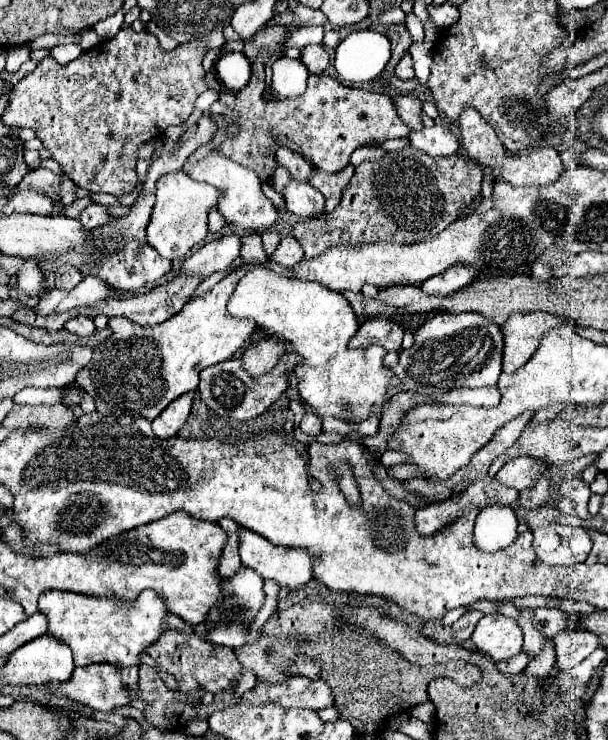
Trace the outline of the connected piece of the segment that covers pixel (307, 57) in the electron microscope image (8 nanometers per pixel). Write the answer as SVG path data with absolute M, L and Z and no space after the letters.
M308 45L302 49L302 55L300 55L302 63L308 67L308 71L312 75L322 75L324 69L328 67L328 53L322 45Z

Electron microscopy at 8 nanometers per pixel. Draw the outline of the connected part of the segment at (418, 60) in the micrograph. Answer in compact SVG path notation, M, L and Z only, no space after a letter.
M422 41L418 45L410 47L410 55L414 61L414 75L422 87L428 87L428 75L430 75L430 63L432 63L432 49L434 45L430 41Z

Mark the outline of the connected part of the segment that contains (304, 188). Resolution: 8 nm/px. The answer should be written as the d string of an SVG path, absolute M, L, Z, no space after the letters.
M292 179L284 189L284 201L288 211L300 217L314 217L324 211L324 195L310 183L302 183L296 179Z

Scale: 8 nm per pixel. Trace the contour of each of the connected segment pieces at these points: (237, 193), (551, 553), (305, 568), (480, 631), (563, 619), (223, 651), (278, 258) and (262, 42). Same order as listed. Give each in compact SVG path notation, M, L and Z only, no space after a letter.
M208 151L208 153L206 153L206 157L204 157L204 159L200 159L200 161L198 161L198 163L196 163L190 171L188 171L188 175L190 175L192 179L200 179L200 181L210 183L210 185L214 185L214 187L218 187L218 189L220 189L218 211L220 211L220 215L226 219L225 226L230 227L230 234L233 234L235 227L238 227L238 229L250 229L251 232L255 233L262 233L262 231L266 231L266 229L270 229L270 227L274 227L274 225L276 225L278 211L276 211L276 207L272 205L272 201L270 201L270 199L262 193L260 177L258 177L252 169L242 167L240 163L234 163L234 161L226 159L224 155L220 155L220 153L216 153L216 151Z
M552 523L534 529L534 551L548 565L584 563L590 549L592 539L580 527Z
M244 529L240 533L240 557L242 557L242 563L246 567L254 569L262 579L274 579L280 587L288 587L288 591L298 591L312 579L314 557L306 549L272 545L268 539L264 539L258 533L248 531L248 529Z
M500 613L484 615L472 633L472 643L494 661L508 661L522 649L522 629Z
M538 607L530 609L532 611L532 627L544 633L548 639L552 639L556 633L568 627L568 613L562 609L548 609L548 607Z
M168 613L166 617L166 629L160 635L160 639L146 647L146 653L178 681L178 689L190 697L194 703L204 697L204 693L220 693L220 691L234 691L234 693L246 693L256 685L256 677L252 671L244 669L232 647L224 645L212 645L204 639L200 639L194 629L182 621L180 617Z
M282 237L278 249L272 253L272 261L276 261L278 265L282 267L294 267L298 265L300 261L304 259L304 251L302 251L302 245L296 237Z
M274 25L274 27L266 27L264 31L256 33L244 47L244 55L252 61L256 57L256 53L262 49L262 47L268 47L268 51L272 55L282 55L284 51L284 43L286 43L286 27L282 25Z

